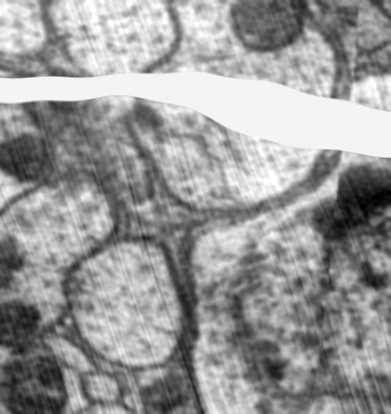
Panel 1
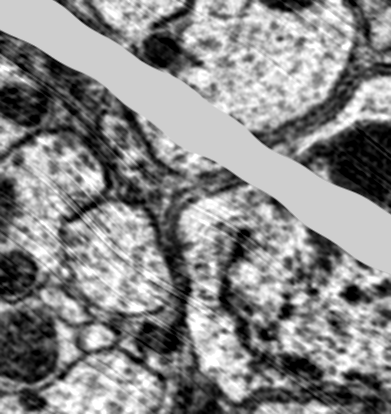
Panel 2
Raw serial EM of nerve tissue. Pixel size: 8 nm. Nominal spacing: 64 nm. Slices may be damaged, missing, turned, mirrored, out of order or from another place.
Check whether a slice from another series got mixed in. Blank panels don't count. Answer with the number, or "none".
none

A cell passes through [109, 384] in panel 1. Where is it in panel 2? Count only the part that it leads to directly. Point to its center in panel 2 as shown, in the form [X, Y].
[96, 337]

